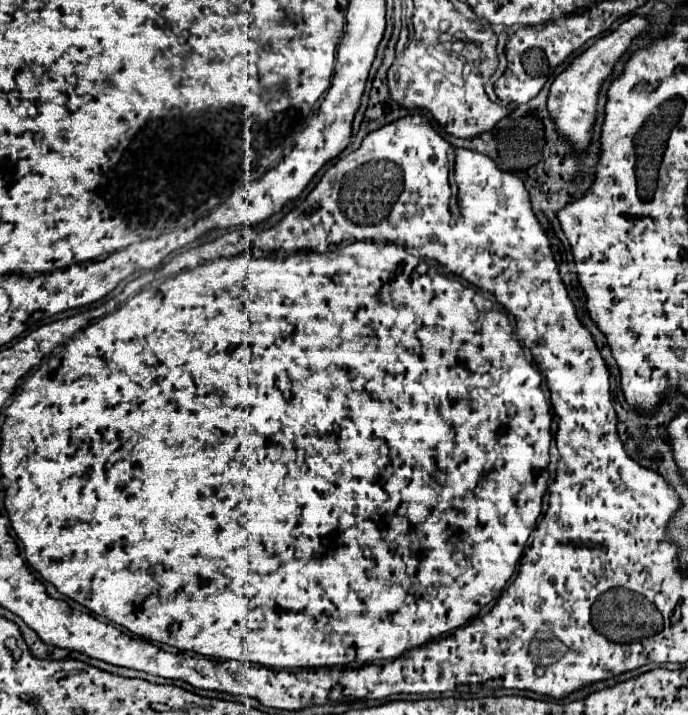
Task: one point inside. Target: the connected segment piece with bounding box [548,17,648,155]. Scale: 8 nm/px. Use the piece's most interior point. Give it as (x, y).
(573, 96)

